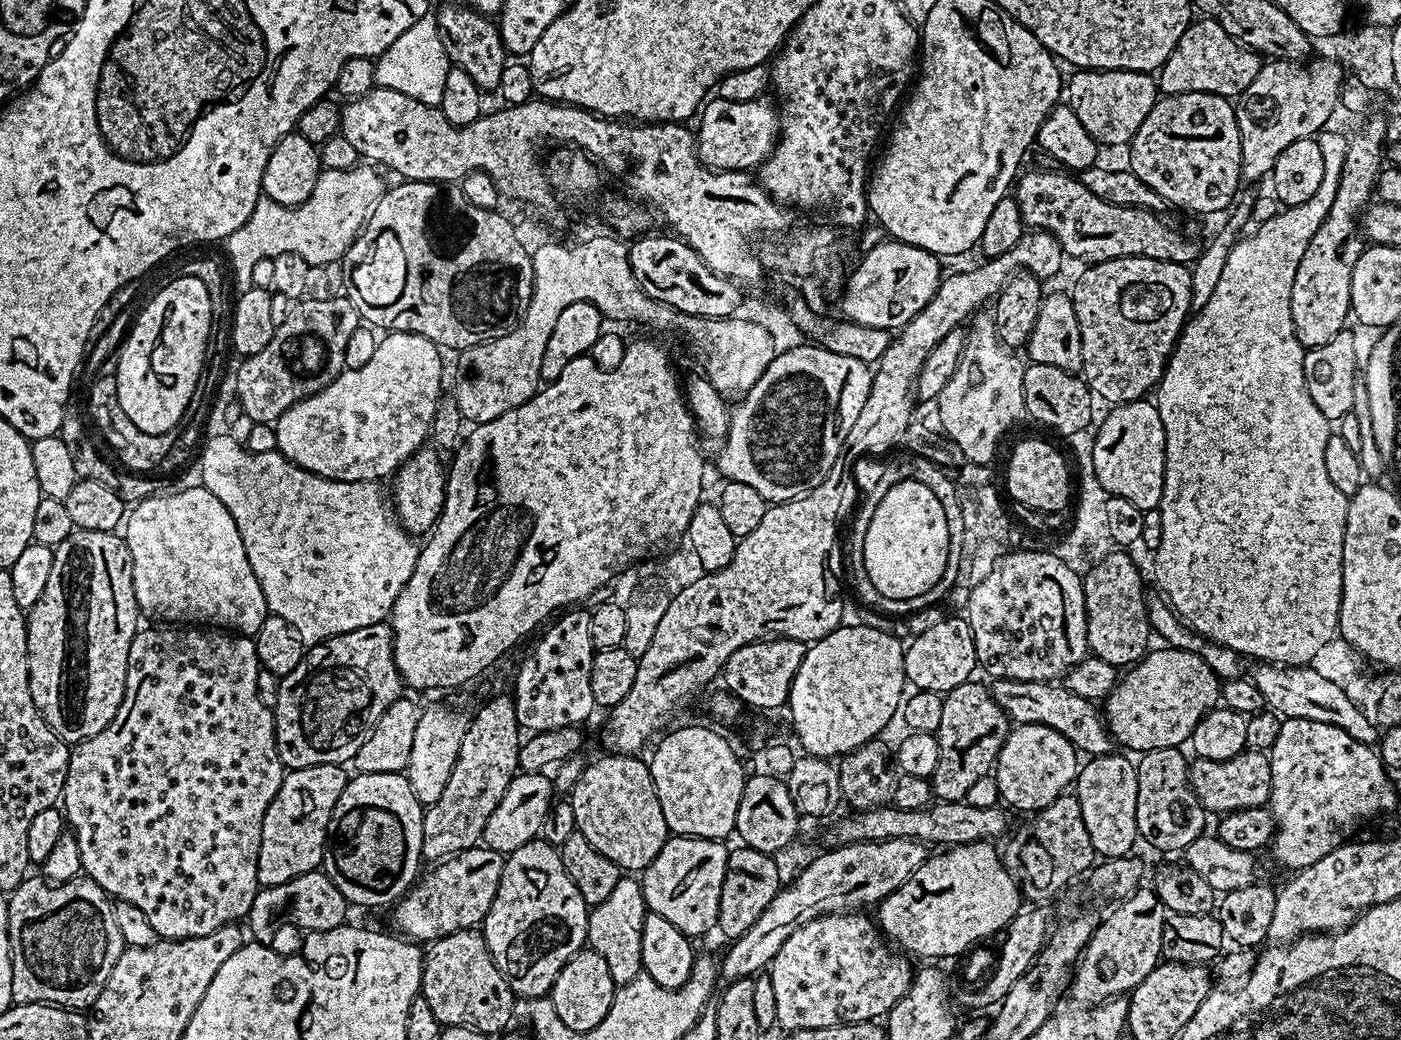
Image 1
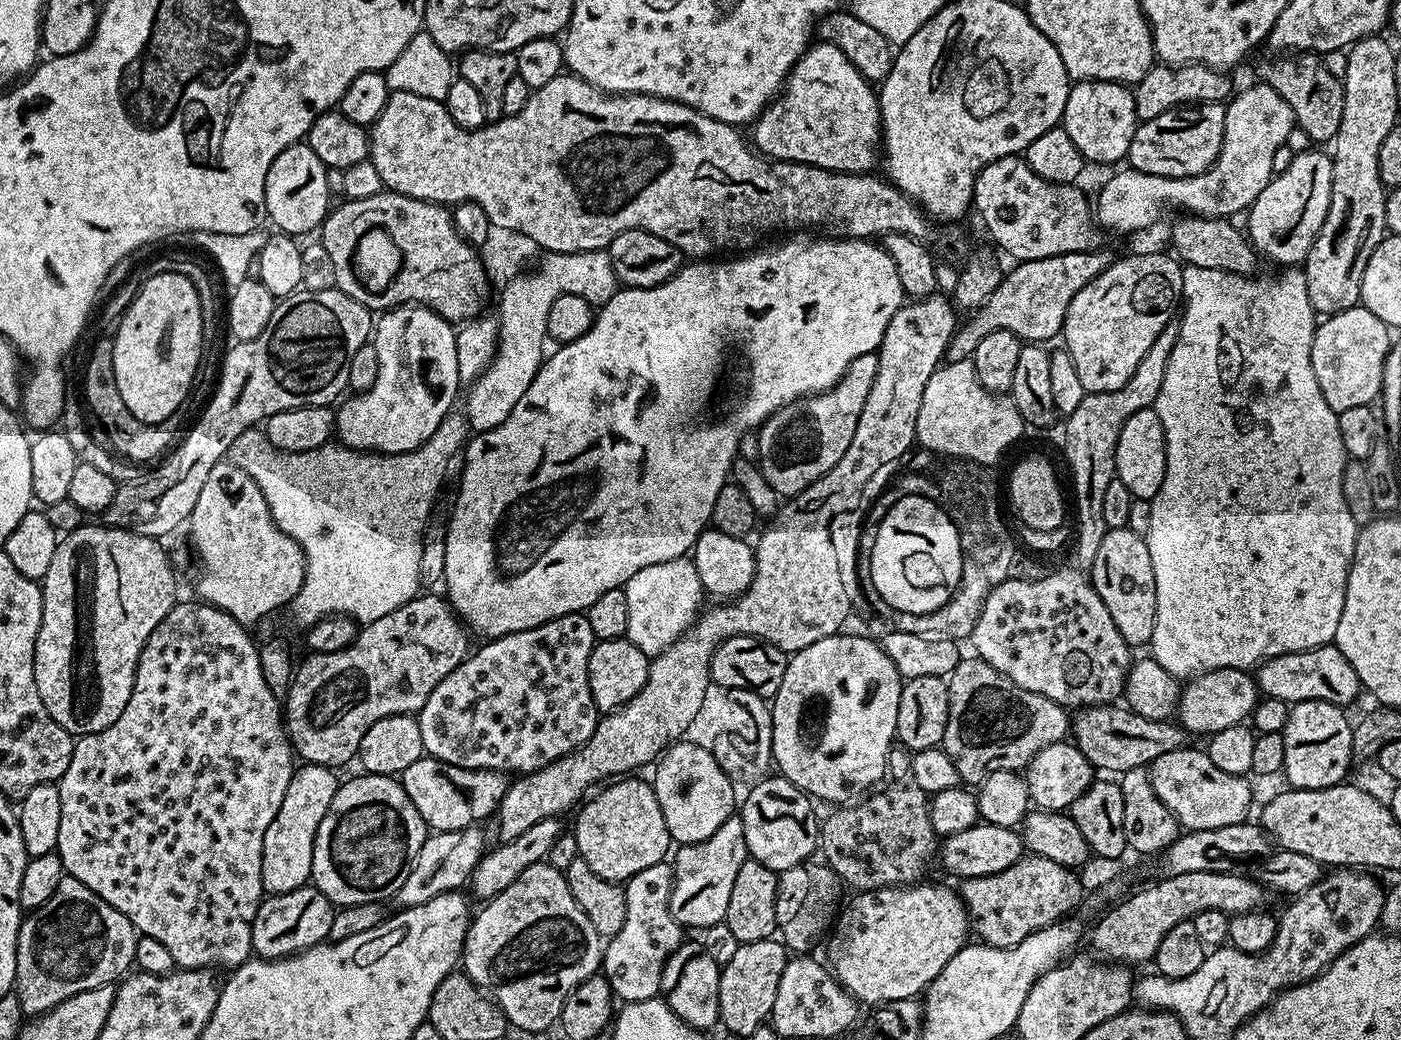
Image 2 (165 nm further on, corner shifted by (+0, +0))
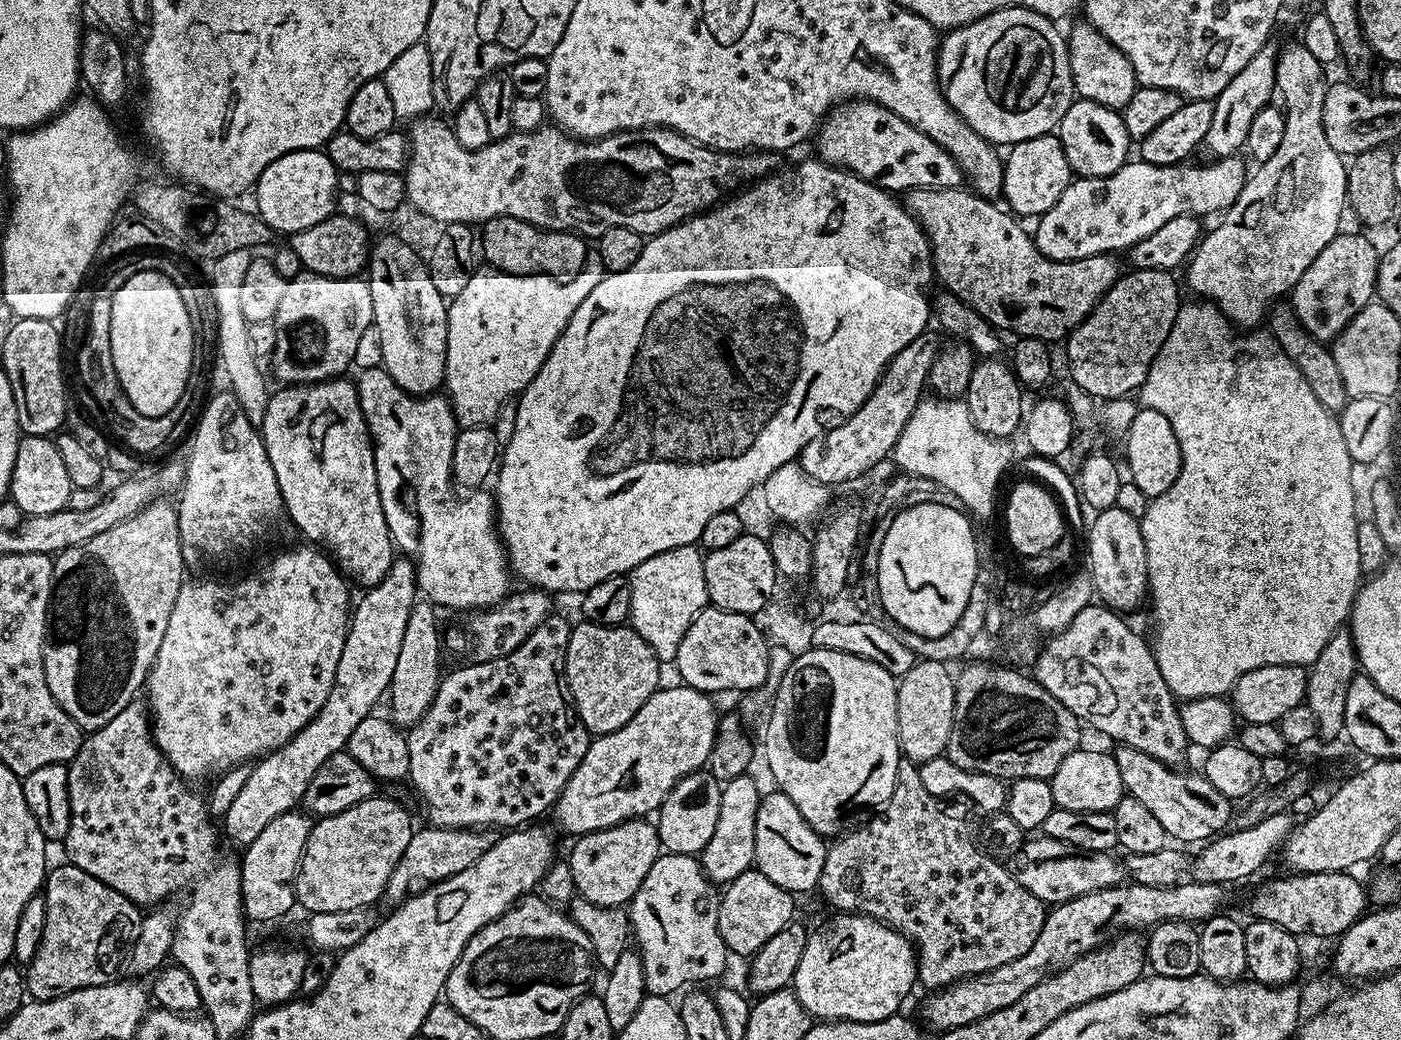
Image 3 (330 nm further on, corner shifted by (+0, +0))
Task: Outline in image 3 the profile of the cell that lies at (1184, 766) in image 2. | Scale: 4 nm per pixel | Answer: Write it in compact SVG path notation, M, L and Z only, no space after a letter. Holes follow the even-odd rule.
M1123 746L1117 747L1114 755L1118 762L1118 774L1122 774L1125 793L1138 798L1138 802L1142 802L1142 806L1146 806L1146 810L1150 810L1150 814L1154 814L1154 818L1158 818L1158 822L1162 822L1162 830L1171 839L1173 836L1176 840L1207 842L1221 835L1229 827L1228 819L1232 816L1233 801L1227 800L1222 794L1218 794L1218 790L1214 790L1214 786L1210 786L1208 779L1199 771L1180 772L1184 770L1158 762L1158 758L1150 758L1150 754L1142 754L1142 750Z

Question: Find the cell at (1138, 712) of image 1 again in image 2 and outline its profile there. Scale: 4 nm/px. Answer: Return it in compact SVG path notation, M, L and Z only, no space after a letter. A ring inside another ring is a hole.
M1214 668L1210 672L1193 675L1181 687L1178 697L1178 724L1185 732L1197 732L1204 738L1218 730L1224 730L1226 726L1245 723L1251 717L1257 703L1258 689L1255 679L1245 669Z

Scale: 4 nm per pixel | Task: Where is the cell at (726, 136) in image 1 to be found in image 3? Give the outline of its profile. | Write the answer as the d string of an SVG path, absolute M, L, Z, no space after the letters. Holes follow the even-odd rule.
M850 100L828 113L815 133L819 159L834 168L854 173L886 192L906 194L911 188L959 188L962 173L956 159L938 142L926 138L910 122L886 106L869 100Z

